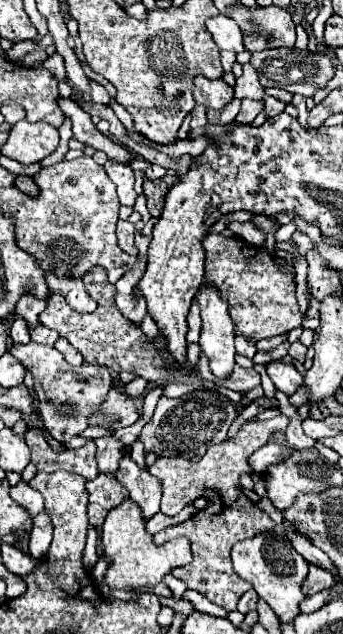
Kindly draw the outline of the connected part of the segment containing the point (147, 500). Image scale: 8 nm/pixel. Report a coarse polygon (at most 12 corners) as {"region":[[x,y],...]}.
{"region":[[121,459],[115,477],[141,507],[143,519],[159,511],[161,483]]}

